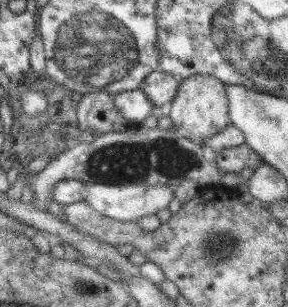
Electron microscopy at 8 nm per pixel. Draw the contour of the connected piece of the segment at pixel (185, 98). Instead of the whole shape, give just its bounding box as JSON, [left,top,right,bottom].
[168,73,230,144]

